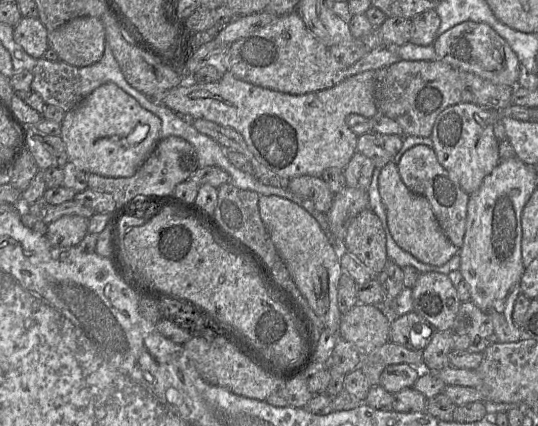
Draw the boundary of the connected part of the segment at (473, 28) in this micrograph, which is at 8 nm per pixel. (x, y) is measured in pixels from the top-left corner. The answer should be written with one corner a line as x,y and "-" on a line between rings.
462,22
437,36
432,45
437,59
461,72
476,74
496,84
518,86
521,63
507,41
488,24

